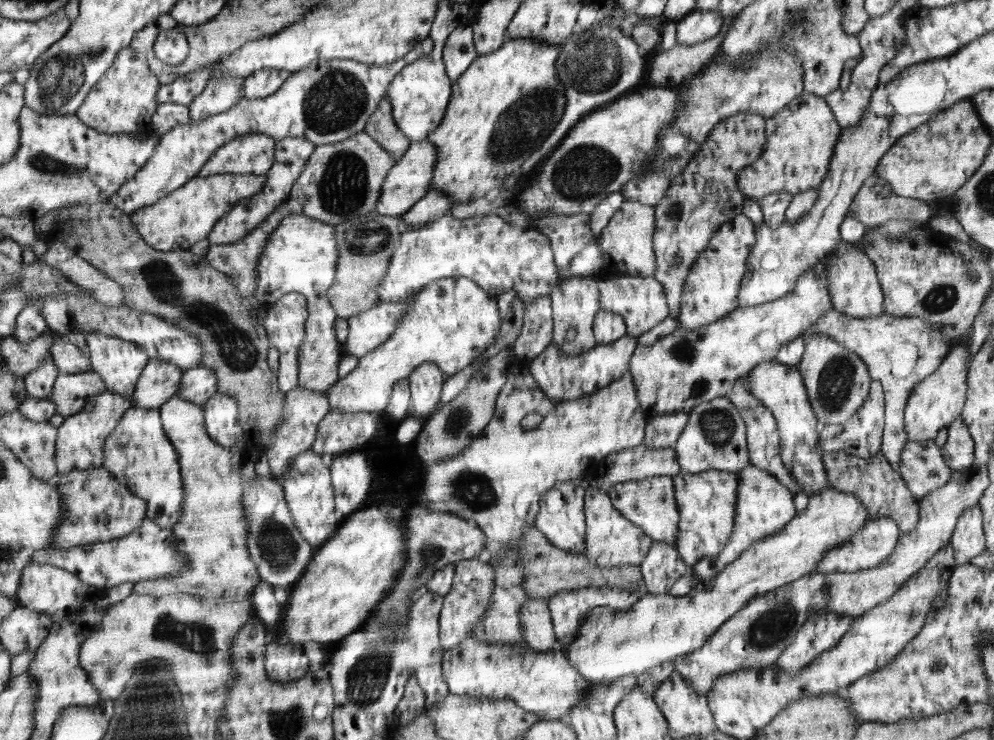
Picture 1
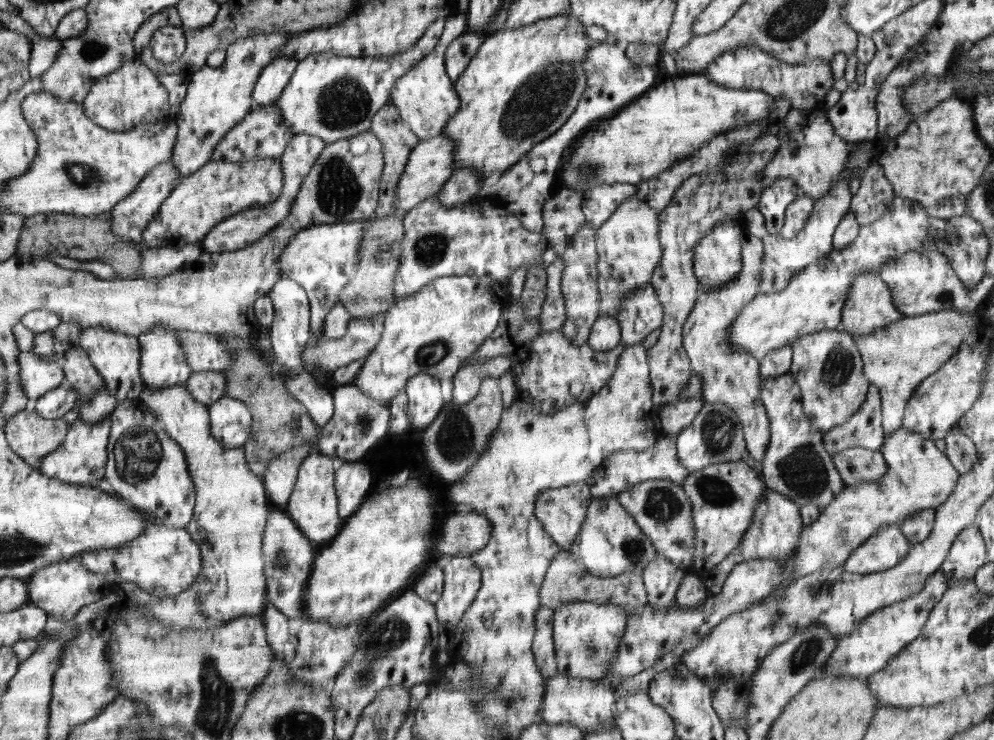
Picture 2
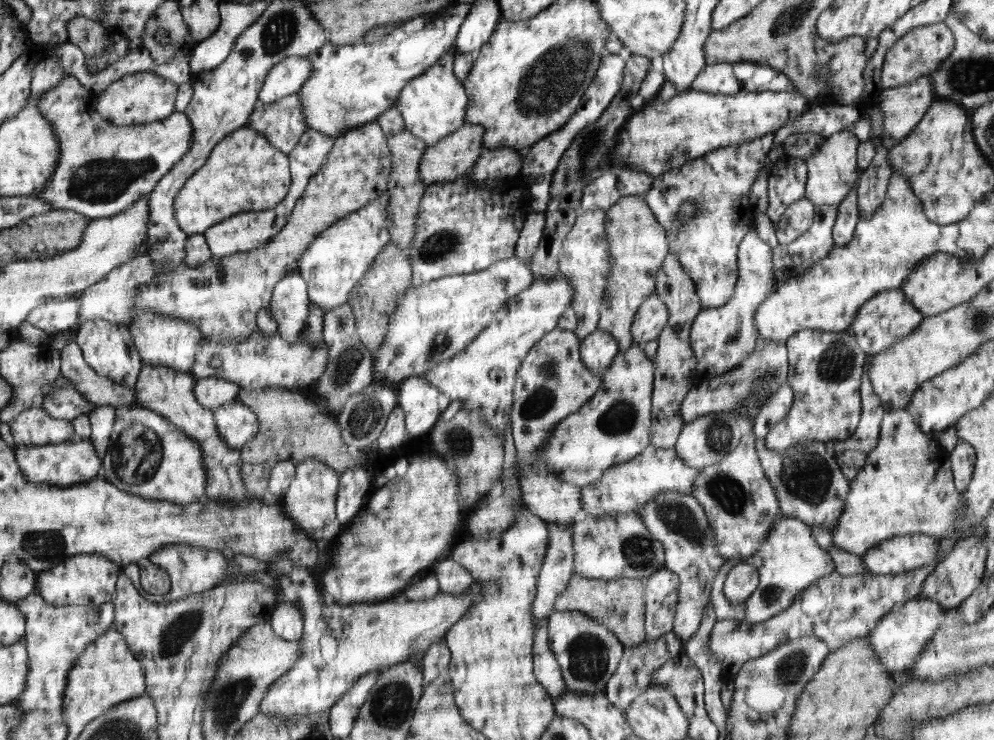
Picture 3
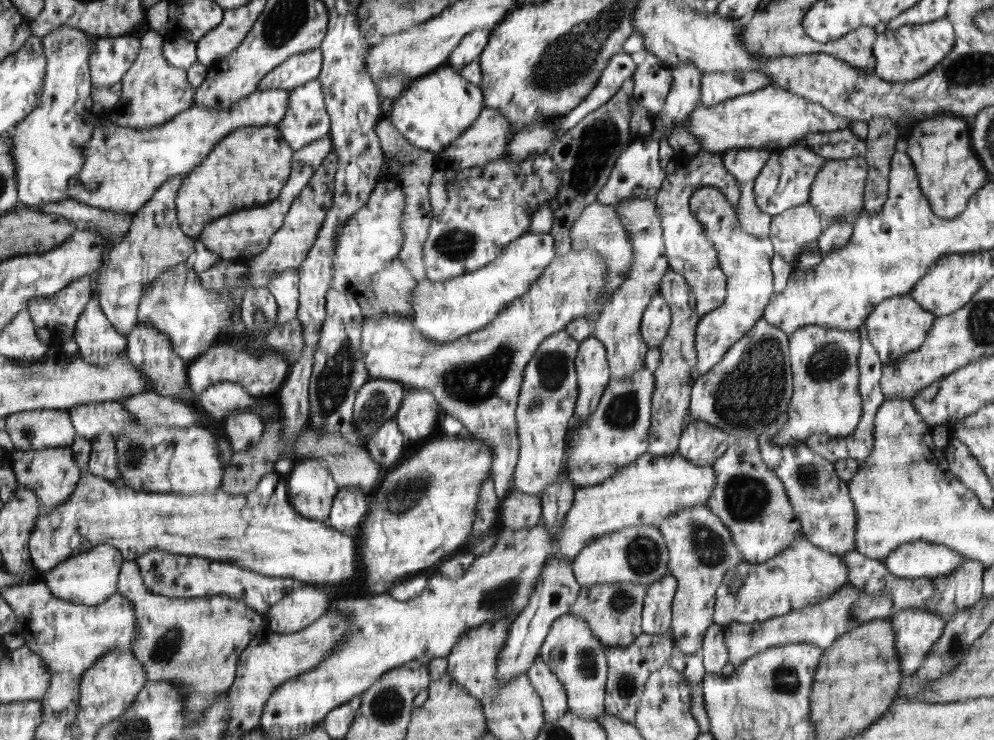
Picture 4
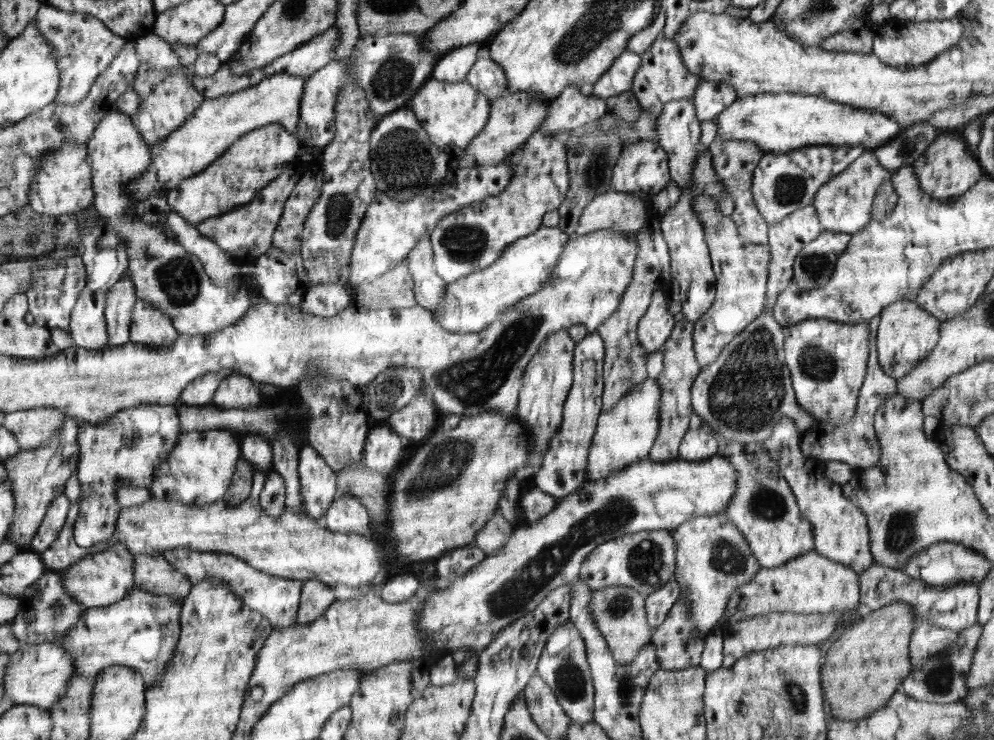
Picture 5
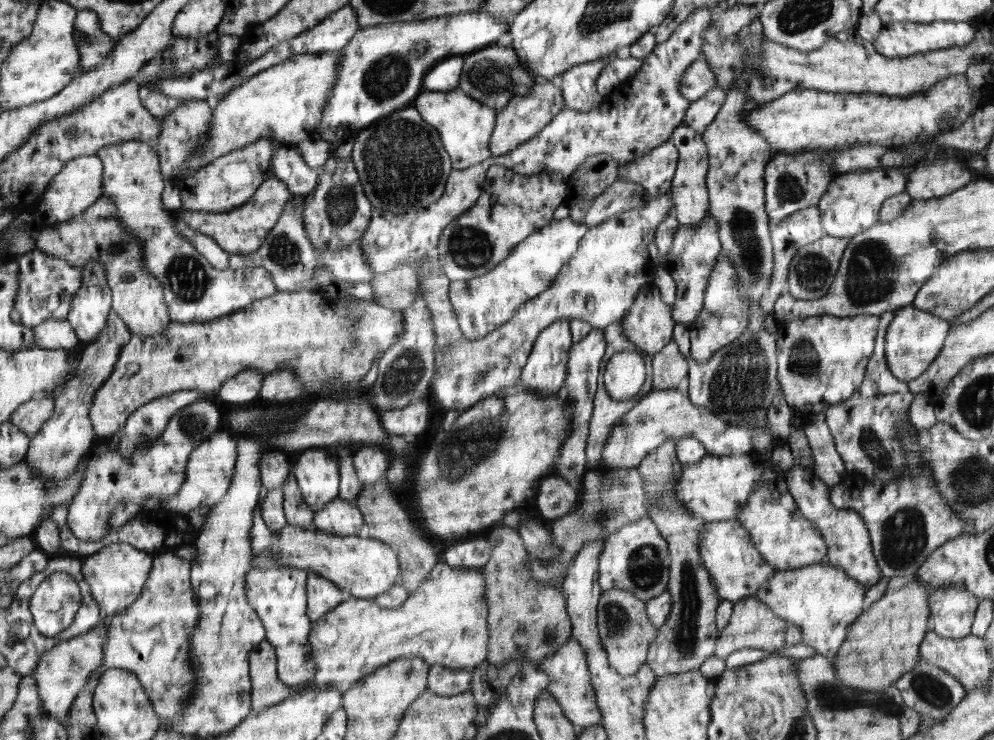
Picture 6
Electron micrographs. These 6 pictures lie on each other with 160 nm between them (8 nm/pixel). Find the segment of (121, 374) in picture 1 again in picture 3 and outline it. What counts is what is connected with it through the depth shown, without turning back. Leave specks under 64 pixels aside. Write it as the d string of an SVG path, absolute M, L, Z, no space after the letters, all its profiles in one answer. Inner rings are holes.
M99 318L85 320L83 324L79 324L75 343L81 349L87 366L92 368L95 374L130 389L136 384L142 362L127 325L119 325Z

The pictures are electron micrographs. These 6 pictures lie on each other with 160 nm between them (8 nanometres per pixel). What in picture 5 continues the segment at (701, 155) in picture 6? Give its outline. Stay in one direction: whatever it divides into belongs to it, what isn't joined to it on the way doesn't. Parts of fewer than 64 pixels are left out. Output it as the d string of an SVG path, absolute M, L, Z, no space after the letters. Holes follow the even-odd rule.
M691 98L671 100L662 105L659 116L655 120L657 142L665 150L668 158L668 173L671 181L683 191L691 187L692 172L697 155L704 148L699 143L699 122Z

